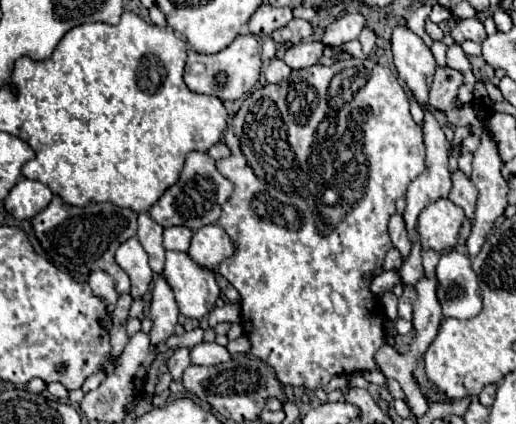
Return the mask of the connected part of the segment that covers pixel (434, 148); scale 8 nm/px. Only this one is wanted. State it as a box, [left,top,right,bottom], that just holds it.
[403,110,451,244]

